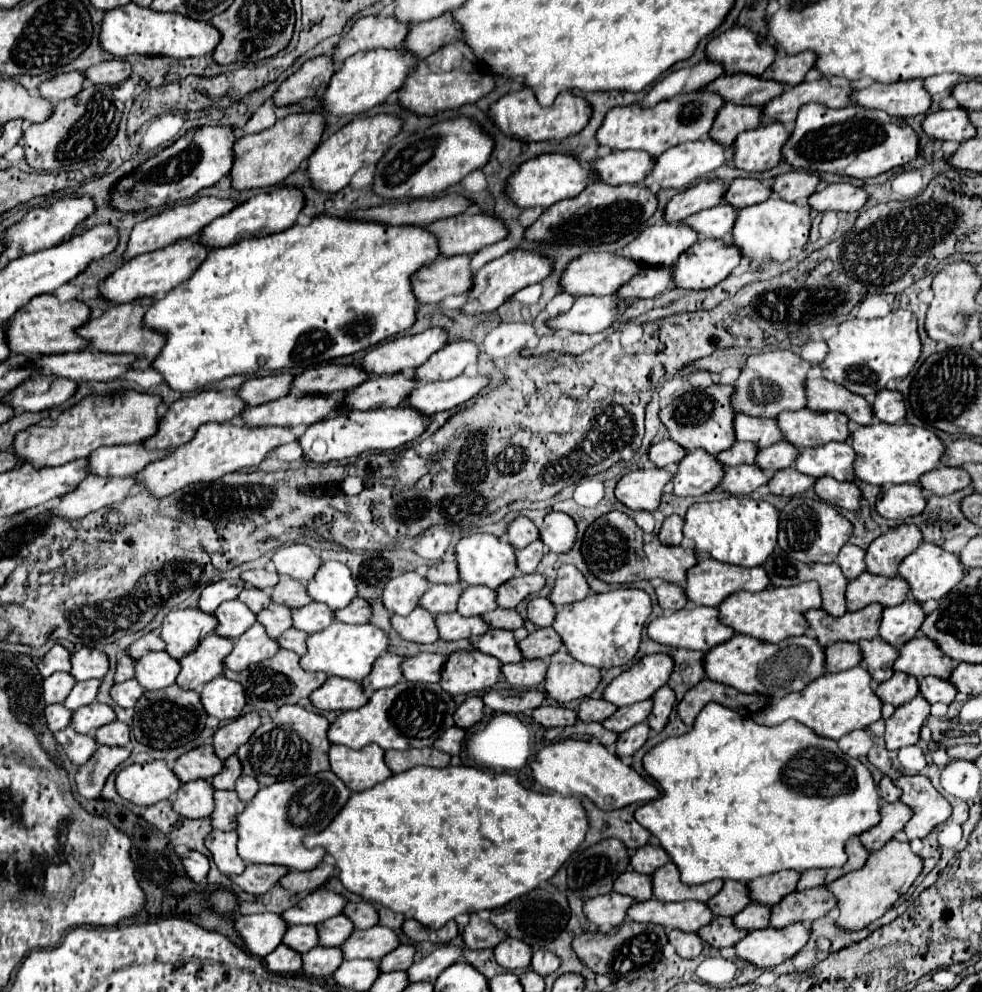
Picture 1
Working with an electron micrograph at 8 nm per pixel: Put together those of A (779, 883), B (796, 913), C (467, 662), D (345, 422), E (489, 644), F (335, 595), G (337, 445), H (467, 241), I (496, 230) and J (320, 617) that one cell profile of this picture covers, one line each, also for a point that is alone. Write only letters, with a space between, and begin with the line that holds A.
A
B
C
D G
E
F
H I
J

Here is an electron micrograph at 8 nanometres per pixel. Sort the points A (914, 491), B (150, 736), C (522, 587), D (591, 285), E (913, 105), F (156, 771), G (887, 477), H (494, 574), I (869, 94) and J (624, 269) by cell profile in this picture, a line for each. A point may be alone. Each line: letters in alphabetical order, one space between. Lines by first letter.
A
B
C
D J
E I
F
G
H

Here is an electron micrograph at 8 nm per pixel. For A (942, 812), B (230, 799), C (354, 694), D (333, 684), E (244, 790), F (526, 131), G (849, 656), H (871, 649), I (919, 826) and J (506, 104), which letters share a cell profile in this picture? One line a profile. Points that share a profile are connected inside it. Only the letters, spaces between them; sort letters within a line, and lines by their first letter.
A I
B
C D
E
F J
G
H

